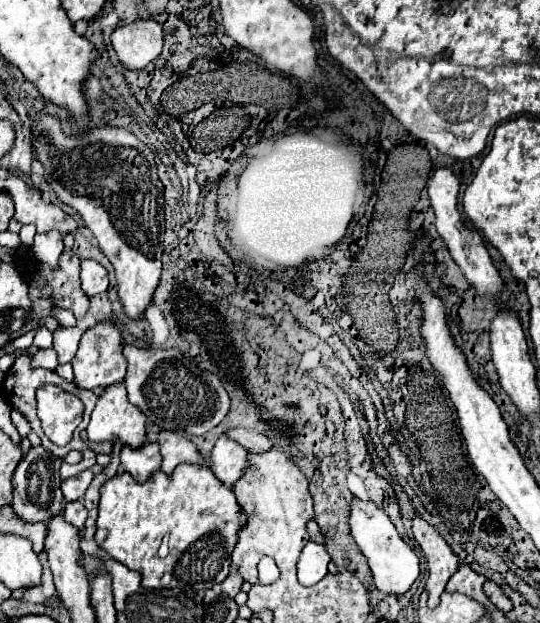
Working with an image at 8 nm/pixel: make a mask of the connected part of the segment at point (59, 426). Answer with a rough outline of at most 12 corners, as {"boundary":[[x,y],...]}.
{"boundary":[[50,383],[36,391],[46,437],[68,445],[82,401]]}

